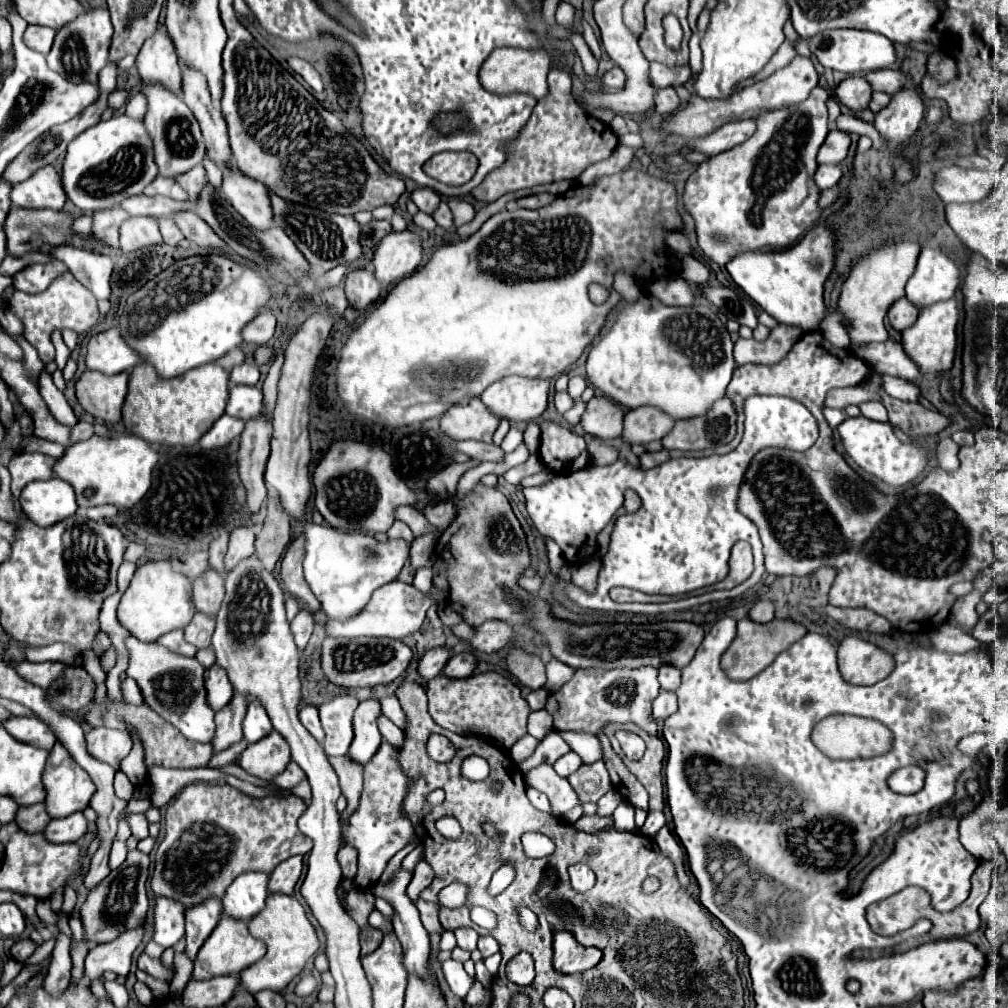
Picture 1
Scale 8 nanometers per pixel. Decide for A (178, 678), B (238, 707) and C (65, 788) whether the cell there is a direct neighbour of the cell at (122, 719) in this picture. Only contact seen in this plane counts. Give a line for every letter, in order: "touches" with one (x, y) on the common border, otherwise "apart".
A: touches (174, 725)
B: touches (213, 747)
C: apart

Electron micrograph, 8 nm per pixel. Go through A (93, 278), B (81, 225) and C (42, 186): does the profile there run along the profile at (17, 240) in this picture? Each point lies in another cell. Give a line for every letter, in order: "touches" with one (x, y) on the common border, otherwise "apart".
A: touches (63, 246)
B: touches (76, 231)
C: touches (38, 207)

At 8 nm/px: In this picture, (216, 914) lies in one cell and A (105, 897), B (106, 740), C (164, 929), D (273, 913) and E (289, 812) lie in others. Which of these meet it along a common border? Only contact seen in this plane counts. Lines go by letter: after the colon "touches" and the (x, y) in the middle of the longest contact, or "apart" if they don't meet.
A: apart
B: apart
C: touches (184, 923)
D: apart
E: touches (204, 900)

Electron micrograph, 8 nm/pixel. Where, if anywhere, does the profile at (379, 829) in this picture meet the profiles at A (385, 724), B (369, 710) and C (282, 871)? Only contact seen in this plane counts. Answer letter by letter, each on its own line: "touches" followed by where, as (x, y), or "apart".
A: touches (390, 743)
B: touches (375, 753)
C: apart

